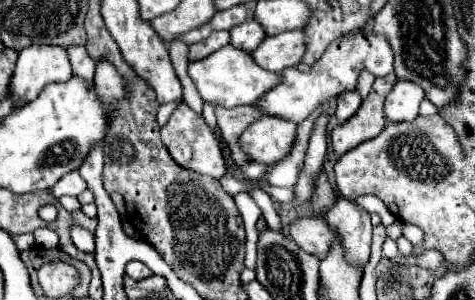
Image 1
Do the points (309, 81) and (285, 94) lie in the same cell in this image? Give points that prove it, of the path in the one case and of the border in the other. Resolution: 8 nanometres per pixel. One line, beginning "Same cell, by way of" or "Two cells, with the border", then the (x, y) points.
Same cell, by way of (298, 91)

